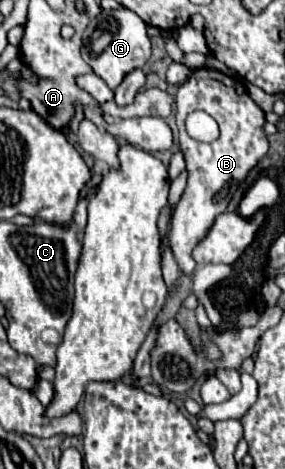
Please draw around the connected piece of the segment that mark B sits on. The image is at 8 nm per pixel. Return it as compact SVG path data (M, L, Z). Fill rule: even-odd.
M207 67L195 69L189 75L189 79L179 87L175 105L177 105L179 141L181 141L181 149L185 151L189 181L173 213L171 231L169 231L169 247L179 265L179 271L183 275L191 275L195 271L195 259L191 257L191 251L209 233L211 225L215 223L215 217L227 209L227 203L231 195L235 193L235 189L239 187L239 183L257 165L257 161L268 152L269 141L263 130L266 122L265 112L249 97L247 89L239 81L219 71L213 71ZM197 109L209 113L217 121L221 129L221 135L217 141L201 143L187 135L185 117Z

